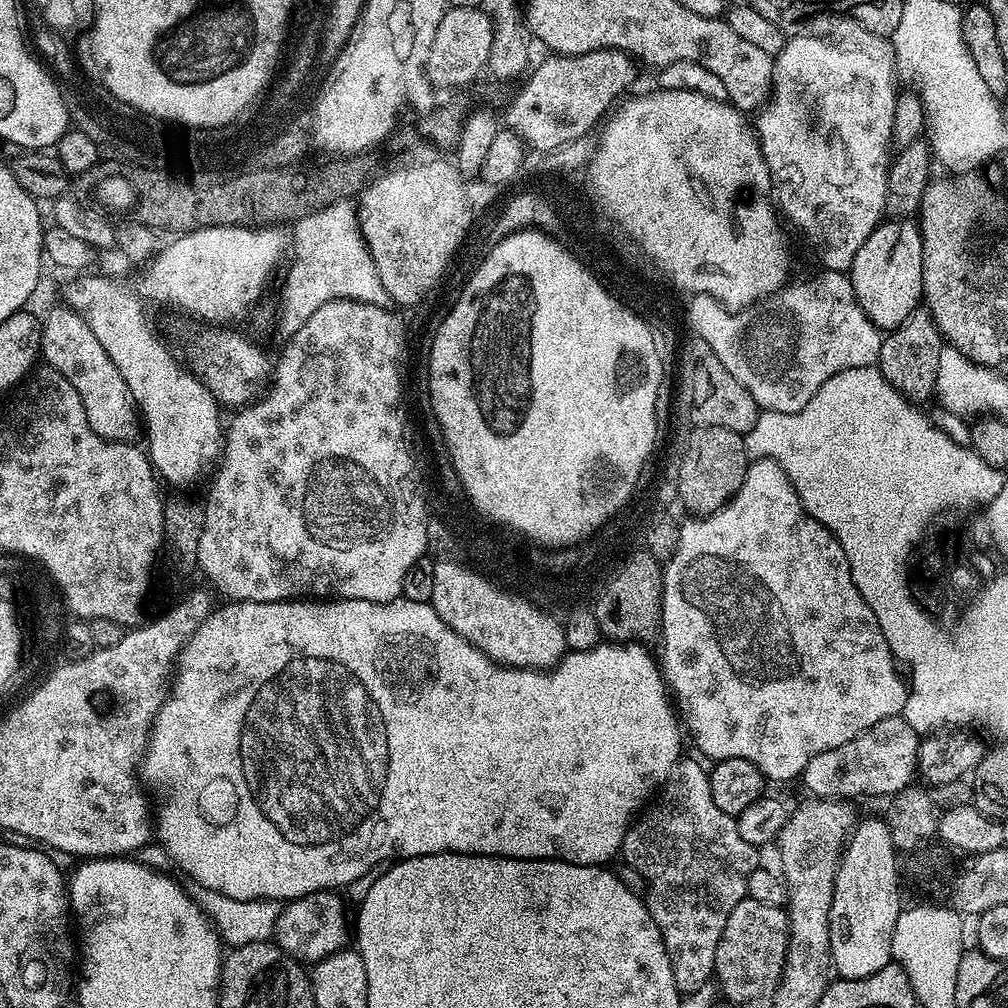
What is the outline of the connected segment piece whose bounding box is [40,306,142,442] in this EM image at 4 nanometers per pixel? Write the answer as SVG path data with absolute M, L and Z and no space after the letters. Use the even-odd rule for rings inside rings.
M67 306L59 307L50 309L48 317L42 320L40 351L43 363L58 370L58 374L65 376L70 386L78 390L78 398L82 398L86 410L86 422L90 422L94 434L104 440L135 441L135 436L142 432L142 417L126 382L122 382L122 374L118 374L118 366L110 362L110 354L102 350L83 318Z

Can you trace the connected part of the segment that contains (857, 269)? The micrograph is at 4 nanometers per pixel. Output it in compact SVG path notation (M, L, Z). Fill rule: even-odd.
M888 218L875 228L862 242L850 269L852 285L858 306L881 330L901 328L912 317L912 311L921 307L922 286L922 238L919 227L908 218Z

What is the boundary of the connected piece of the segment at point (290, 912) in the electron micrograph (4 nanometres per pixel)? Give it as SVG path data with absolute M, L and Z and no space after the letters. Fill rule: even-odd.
M332 890L306 894L297 900L287 901L276 915L274 942L287 956L305 965L312 966L318 960L325 960L330 954L341 951L347 945L344 944L347 940L349 943L350 912L348 916L344 904L345 897Z

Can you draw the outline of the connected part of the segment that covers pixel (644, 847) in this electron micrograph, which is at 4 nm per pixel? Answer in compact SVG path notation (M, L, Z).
M681 758L677 760L675 766L670 770L670 774L664 779L654 799L633 819L629 824L624 841L620 847L620 852L624 860L644 879L644 888L648 891L646 903L650 910L650 918L658 926L660 931L660 941L666 946L666 954L670 954L670 966L674 970L674 982L682 994L691 994L701 991L705 987L707 980L713 979L716 970L716 951L718 950L718 938L722 938L722 930L726 928L726 918L730 918L730 910L738 906L748 896L748 879L754 869L761 863L757 845L746 842L742 834L738 834L736 825L737 817L731 812L724 812L714 803L714 794L710 794L710 782L708 781L709 769L703 768L696 760Z

